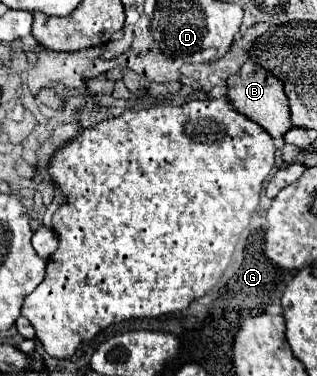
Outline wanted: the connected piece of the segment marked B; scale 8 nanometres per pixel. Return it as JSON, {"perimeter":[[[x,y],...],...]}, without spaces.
{"perimeter":[[[247,61],[239,69],[239,73],[227,79],[227,99],[231,101],[233,107],[237,107],[239,113],[259,123],[271,137],[281,137],[293,127],[289,119],[289,103],[283,91],[283,83],[253,61]]]}

